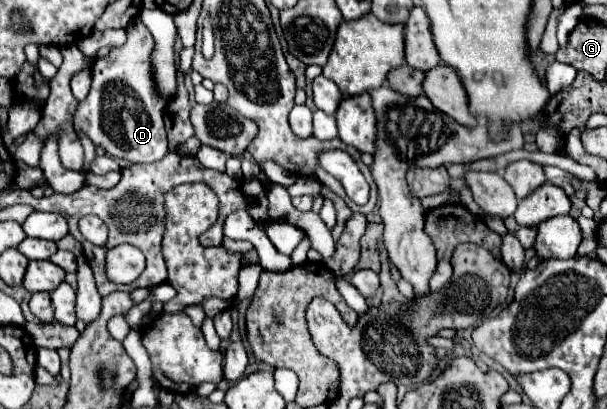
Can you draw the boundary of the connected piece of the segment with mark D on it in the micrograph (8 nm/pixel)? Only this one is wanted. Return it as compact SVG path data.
M135 17L127 25L127 43L111 49L109 55L91 65L91 91L75 111L75 129L83 129L95 145L105 149L107 155L129 163L153 163L161 161L169 153L163 127L163 111L167 103L153 87L149 63L151 49L151 33L143 21Z

